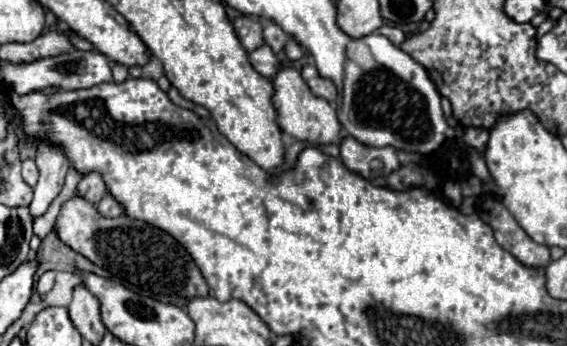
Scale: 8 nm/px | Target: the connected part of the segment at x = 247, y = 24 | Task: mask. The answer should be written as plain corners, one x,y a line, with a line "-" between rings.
236,17
234,19
234,29
236,29
236,35
242,43
242,47
250,53
252,49
258,49
260,45
264,45
264,27
260,23
260,19
256,17

